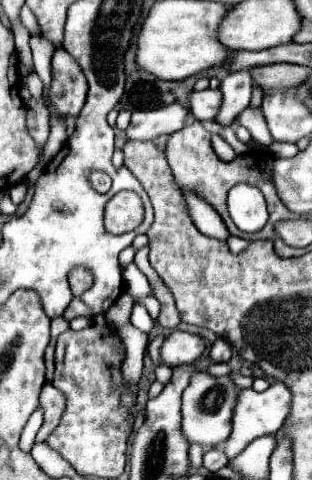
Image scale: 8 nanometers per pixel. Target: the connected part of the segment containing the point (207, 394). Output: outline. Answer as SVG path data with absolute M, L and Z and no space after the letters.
M193 373L189 387L183 393L183 433L189 443L199 443L203 447L215 447L231 435L231 409L235 407L235 397L239 387L235 381L225 377L209 377L207 373Z

